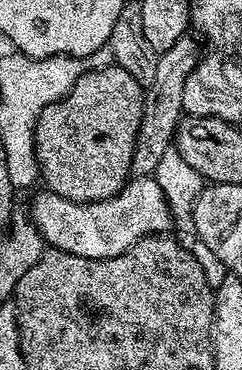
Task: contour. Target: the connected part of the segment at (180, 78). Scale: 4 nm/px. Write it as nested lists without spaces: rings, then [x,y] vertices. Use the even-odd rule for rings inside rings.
[[[186,35],[179,38],[175,43],[175,47],[167,47],[167,51],[160,54],[157,58],[157,66],[155,67],[155,75],[148,82],[145,89],[145,102],[143,103],[143,119],[139,127],[139,135],[135,139],[135,155],[133,156],[134,177],[148,177],[153,175],[159,166],[159,159],[167,152],[173,144],[173,136],[177,133],[177,125],[183,116],[183,99],[181,92],[187,83],[187,79],[191,75],[193,68],[197,66],[199,60],[199,52],[197,53],[197,45],[191,39],[192,36]]]

